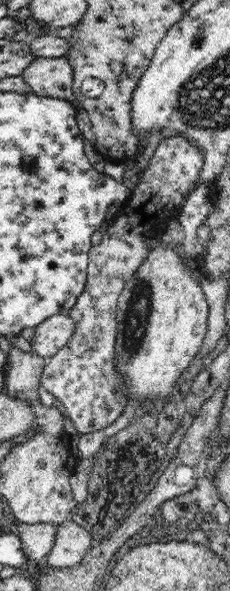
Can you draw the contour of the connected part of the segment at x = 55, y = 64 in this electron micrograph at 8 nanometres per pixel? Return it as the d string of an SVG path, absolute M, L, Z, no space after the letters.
M64 57L37 58L21 75L38 96L77 102L73 91L73 68Z

